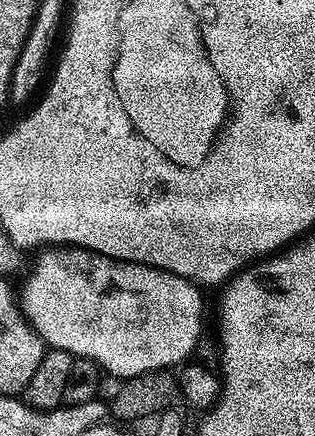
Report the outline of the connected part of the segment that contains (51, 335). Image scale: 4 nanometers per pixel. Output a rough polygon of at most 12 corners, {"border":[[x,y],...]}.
{"border":[[47,247],[17,300],[118,379],[188,360],[200,286]]}

